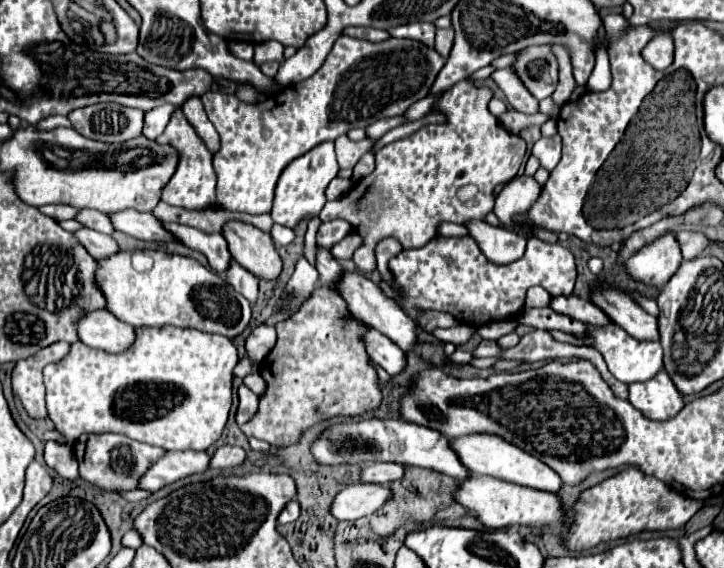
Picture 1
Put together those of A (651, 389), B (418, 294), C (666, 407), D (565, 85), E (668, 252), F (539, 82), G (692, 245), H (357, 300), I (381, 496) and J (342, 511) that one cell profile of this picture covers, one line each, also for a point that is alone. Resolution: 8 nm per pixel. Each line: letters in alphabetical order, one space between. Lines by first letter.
A C
B
D
E
F
G
H
I J

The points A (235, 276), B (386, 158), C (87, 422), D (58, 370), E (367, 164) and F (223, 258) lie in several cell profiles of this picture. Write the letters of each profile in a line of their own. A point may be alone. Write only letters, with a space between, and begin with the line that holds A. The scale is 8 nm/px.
A
B
C D
E
F

